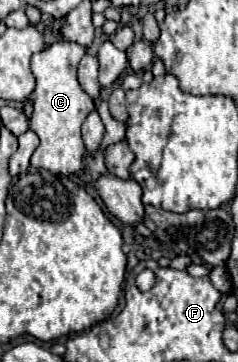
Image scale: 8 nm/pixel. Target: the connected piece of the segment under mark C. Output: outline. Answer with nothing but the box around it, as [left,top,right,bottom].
[30,39,94,175]

